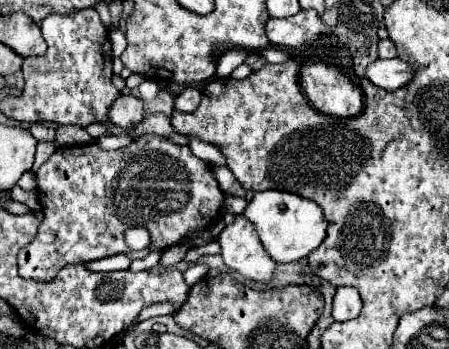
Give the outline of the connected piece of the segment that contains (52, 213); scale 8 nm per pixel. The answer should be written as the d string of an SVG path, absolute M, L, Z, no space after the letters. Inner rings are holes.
M153 136L141 150L121 152L103 150L97 144L63 146L37 170L39 204L43 220L35 242L19 252L19 274L23 278L51 280L67 264L107 258L123 252L123 230L129 226L143 226L151 232L155 250L181 244L191 232L209 230L223 210L225 194L219 188L209 164L197 158L189 146L179 146L169 138Z

